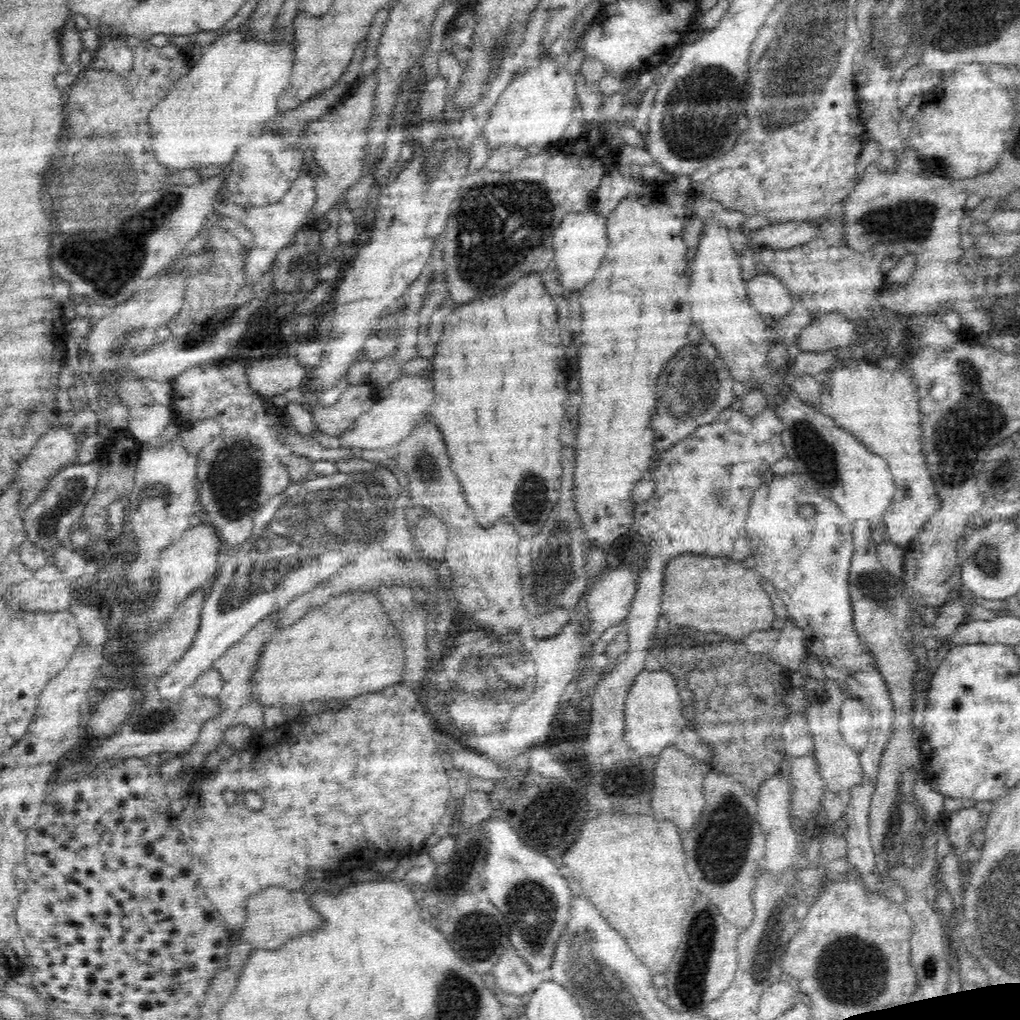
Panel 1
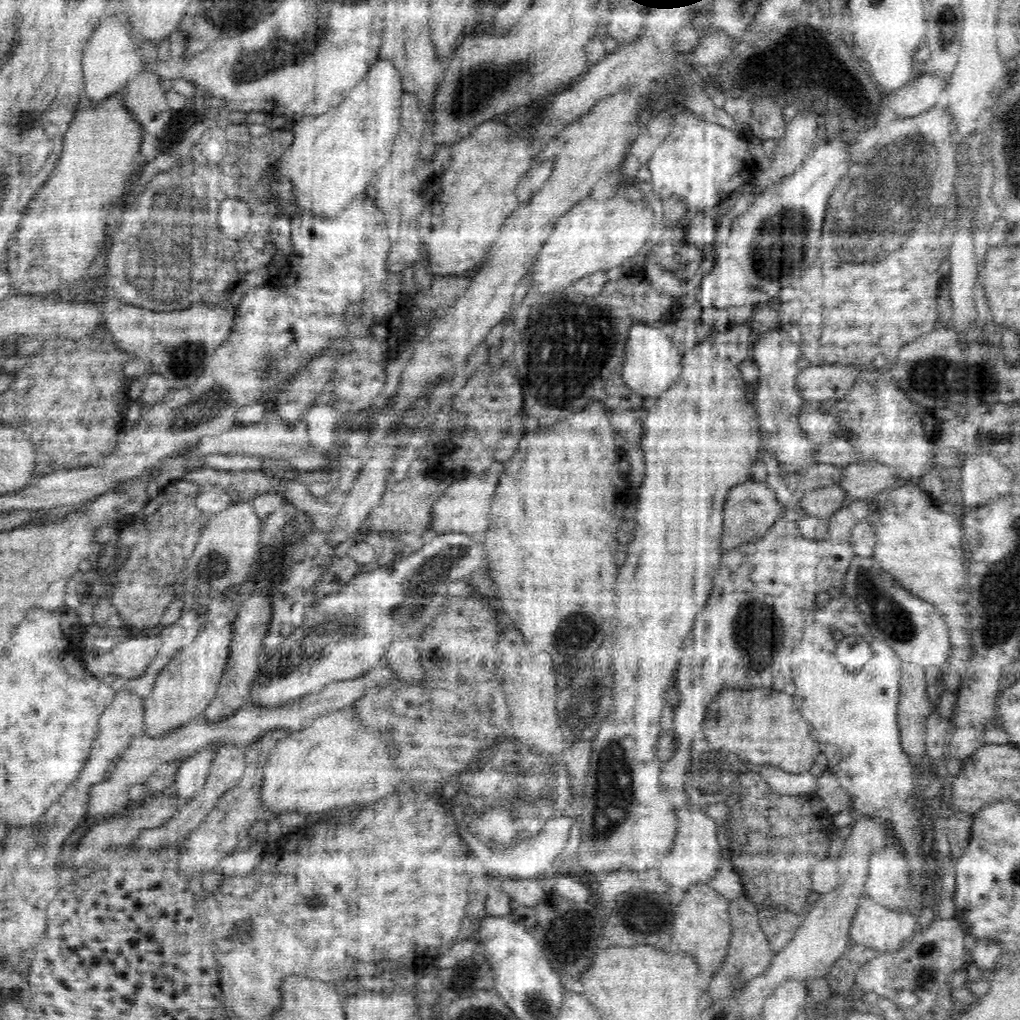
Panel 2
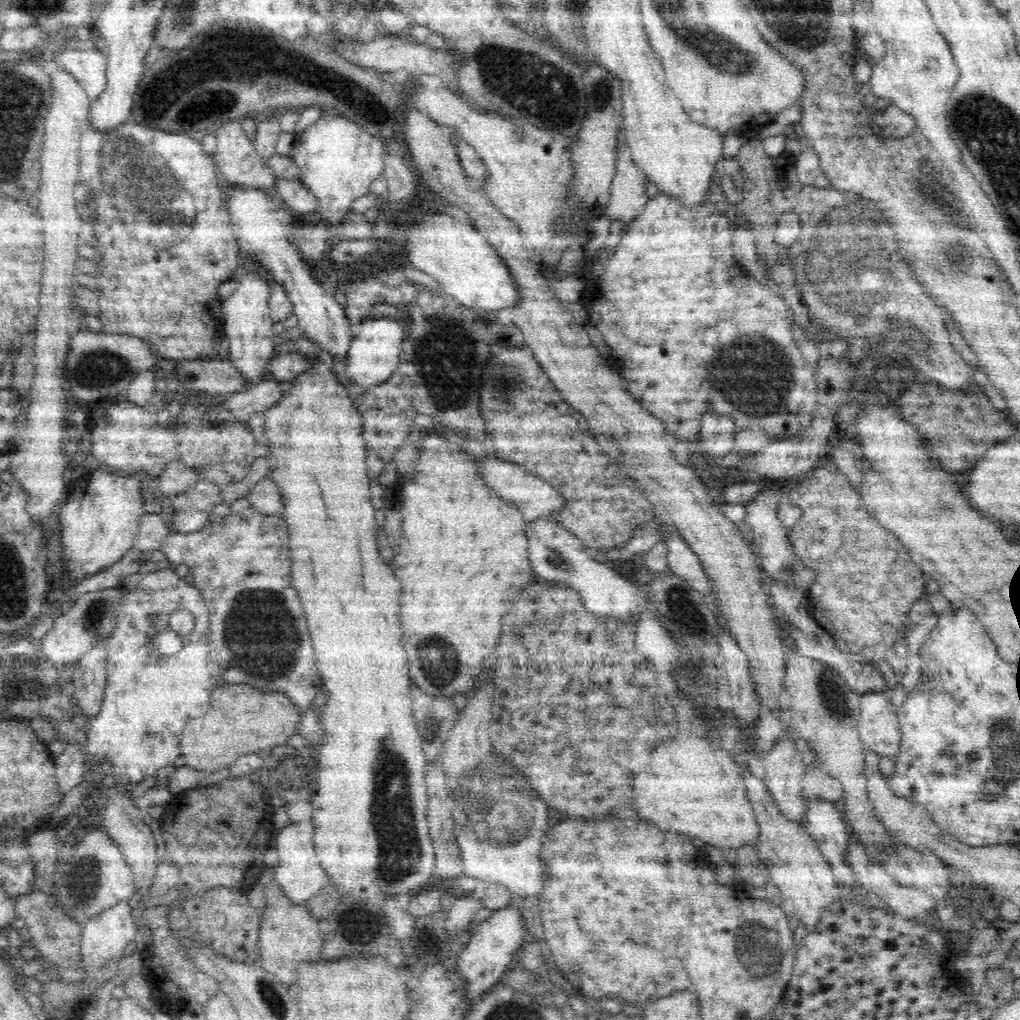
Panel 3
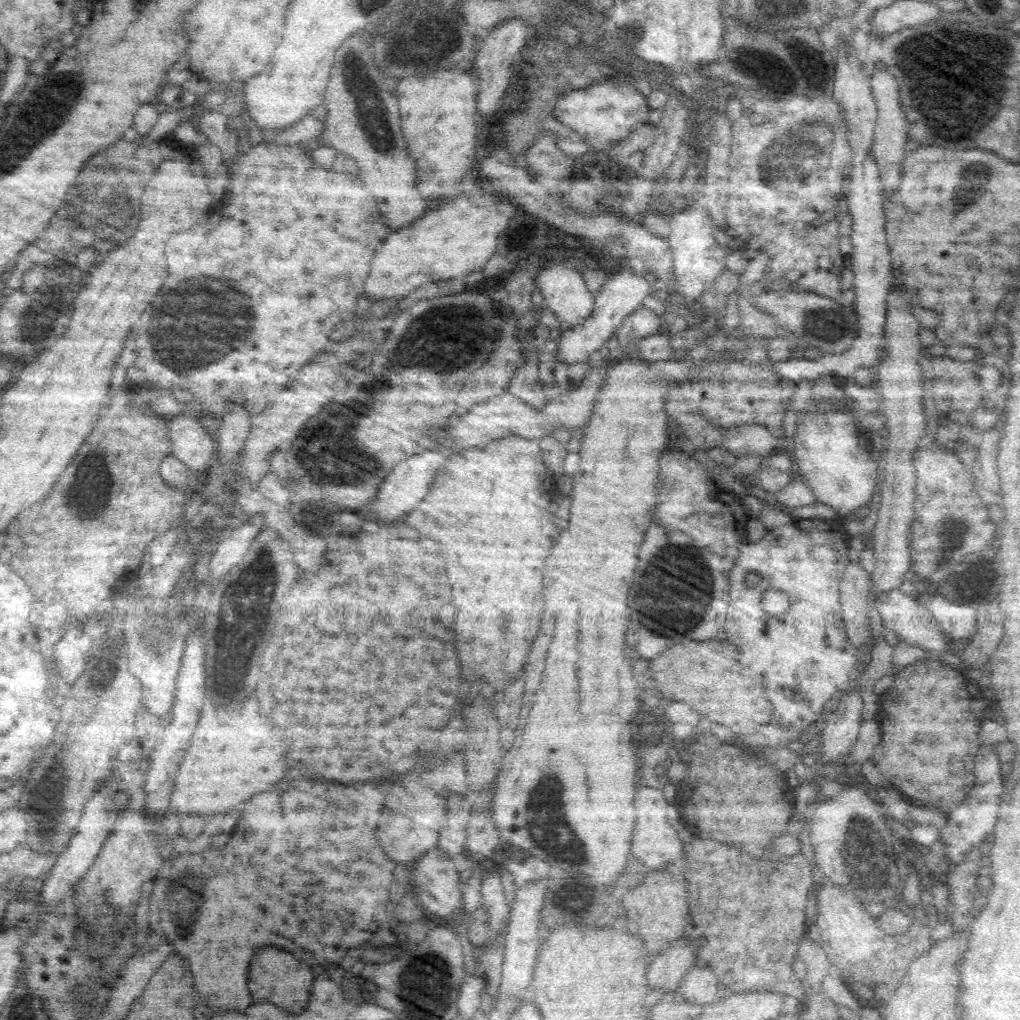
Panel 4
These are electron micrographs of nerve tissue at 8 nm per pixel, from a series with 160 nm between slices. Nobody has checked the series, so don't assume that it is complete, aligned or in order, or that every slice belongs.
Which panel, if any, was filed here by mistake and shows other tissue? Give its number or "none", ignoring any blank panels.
none

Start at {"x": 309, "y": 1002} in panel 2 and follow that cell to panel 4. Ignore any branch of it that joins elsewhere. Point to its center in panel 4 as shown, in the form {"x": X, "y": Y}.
{"x": 275, "y": 976}

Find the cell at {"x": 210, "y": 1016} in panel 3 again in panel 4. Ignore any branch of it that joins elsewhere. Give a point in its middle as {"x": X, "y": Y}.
{"x": 701, "y": 986}

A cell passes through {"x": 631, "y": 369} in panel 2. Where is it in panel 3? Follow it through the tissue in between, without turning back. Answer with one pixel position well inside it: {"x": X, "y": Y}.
{"x": 373, "y": 357}

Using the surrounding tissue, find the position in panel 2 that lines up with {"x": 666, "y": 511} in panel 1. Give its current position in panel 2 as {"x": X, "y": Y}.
{"x": 712, "y": 632}

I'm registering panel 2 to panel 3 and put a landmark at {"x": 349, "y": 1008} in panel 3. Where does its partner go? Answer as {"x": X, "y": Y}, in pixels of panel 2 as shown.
{"x": 646, "y": 1014}

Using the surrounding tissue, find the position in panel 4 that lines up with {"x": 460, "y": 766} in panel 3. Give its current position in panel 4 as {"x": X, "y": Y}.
{"x": 482, "y": 715}

